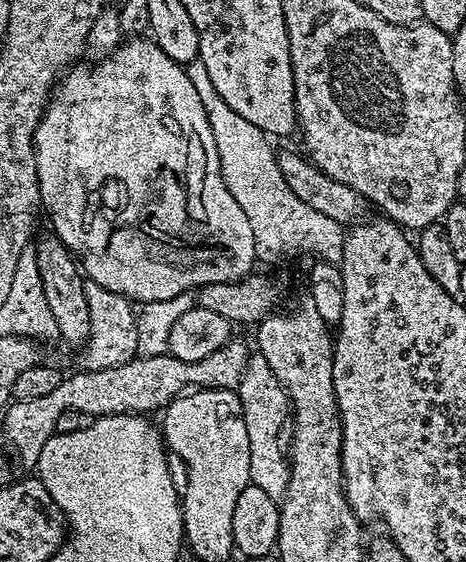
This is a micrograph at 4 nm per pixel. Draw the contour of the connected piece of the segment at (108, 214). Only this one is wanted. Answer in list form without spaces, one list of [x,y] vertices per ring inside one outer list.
[[[141,35],[118,45],[109,56],[100,58],[99,63],[93,63],[90,69],[81,64],[74,64],[53,86],[49,103],[41,115],[41,122],[35,127],[33,150],[39,175],[41,209],[53,224],[52,232],[79,262],[84,276],[99,287],[107,287],[107,291],[123,295],[128,301],[144,303],[175,299],[175,295],[196,290],[202,285],[239,281],[254,272],[257,256],[255,235],[251,235],[251,222],[247,220],[243,207],[235,203],[231,191],[227,191],[227,183],[223,183],[219,153],[215,151],[211,125],[208,123],[199,92],[195,91],[194,84],[188,78],[186,66],[161,51],[154,40]]]

